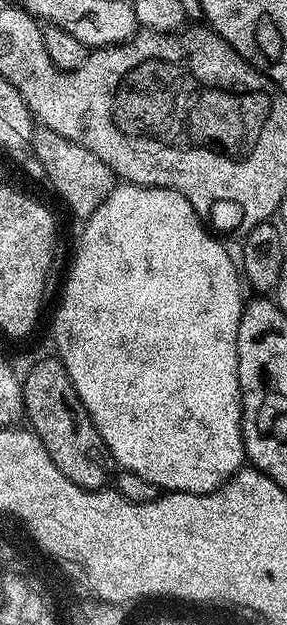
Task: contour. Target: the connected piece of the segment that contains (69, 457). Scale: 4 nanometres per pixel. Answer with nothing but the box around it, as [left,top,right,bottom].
[22,357,111,490]

